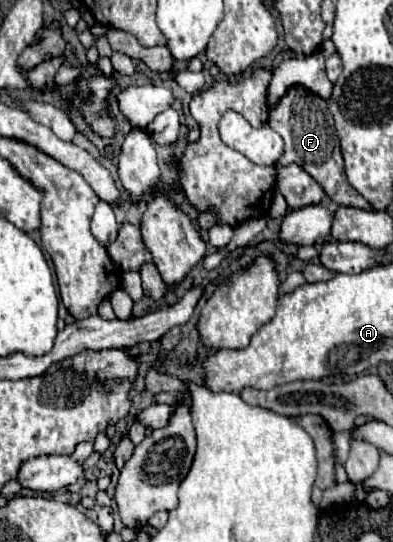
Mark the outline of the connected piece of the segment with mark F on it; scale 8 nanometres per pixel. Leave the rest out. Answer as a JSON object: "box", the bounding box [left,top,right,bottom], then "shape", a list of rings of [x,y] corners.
{"box":[268,86,374,210],"shape":[[[290,86],[290,90],[286,90],[286,94],[280,98],[278,106],[270,112],[268,124],[282,136],[286,144],[284,156],[278,160],[280,166],[288,166],[292,162],[300,164],[324,188],[330,200],[340,206],[374,210],[346,180],[344,160],[340,154],[340,140],[338,140],[334,120],[324,98],[306,90],[304,86]]]}

